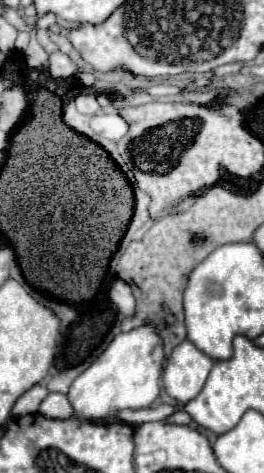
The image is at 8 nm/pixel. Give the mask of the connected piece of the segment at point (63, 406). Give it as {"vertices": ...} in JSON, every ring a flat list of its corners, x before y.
{"vertices":[[48,393,38,407,38,413,42,417,48,417,48,419,70,419,70,417,74,417,74,411,68,403,68,397,60,395,60,393]]}

